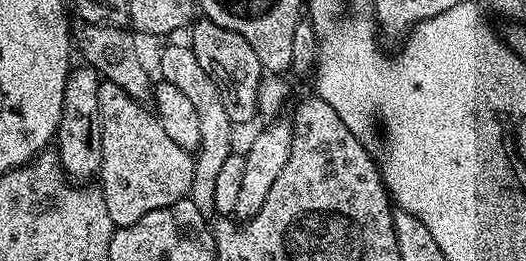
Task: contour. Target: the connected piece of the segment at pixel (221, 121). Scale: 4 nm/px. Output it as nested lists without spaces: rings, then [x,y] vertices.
[[[190,46],[165,48],[163,56],[159,59],[159,71],[162,81],[168,82],[169,85],[177,85],[177,89],[181,89],[181,93],[185,93],[189,101],[193,101],[197,121],[201,121],[201,141],[199,150],[193,155],[195,172],[189,197],[193,205],[197,205],[200,213],[208,217],[214,216],[216,209],[213,205],[213,196],[216,191],[217,177],[221,174],[221,165],[225,165],[225,161],[229,161],[229,157],[233,154],[231,142],[235,139],[236,128],[226,113],[223,95],[218,85],[209,73],[201,69],[201,64],[191,52]]]

